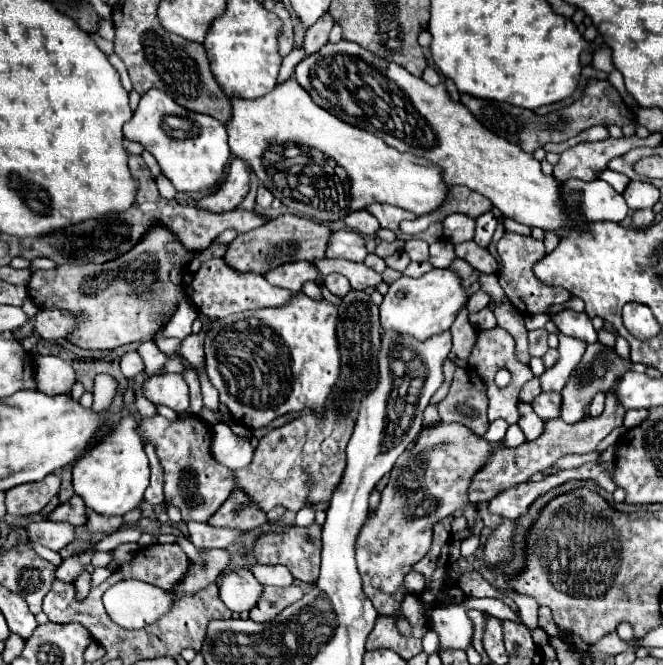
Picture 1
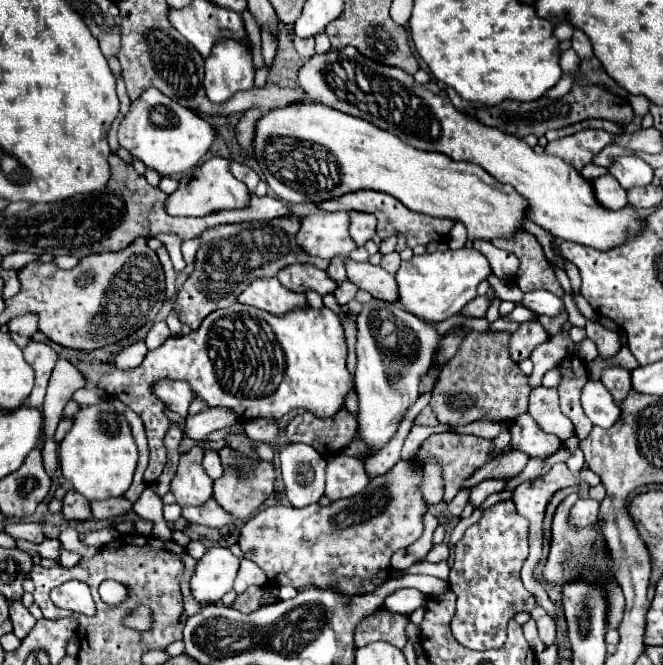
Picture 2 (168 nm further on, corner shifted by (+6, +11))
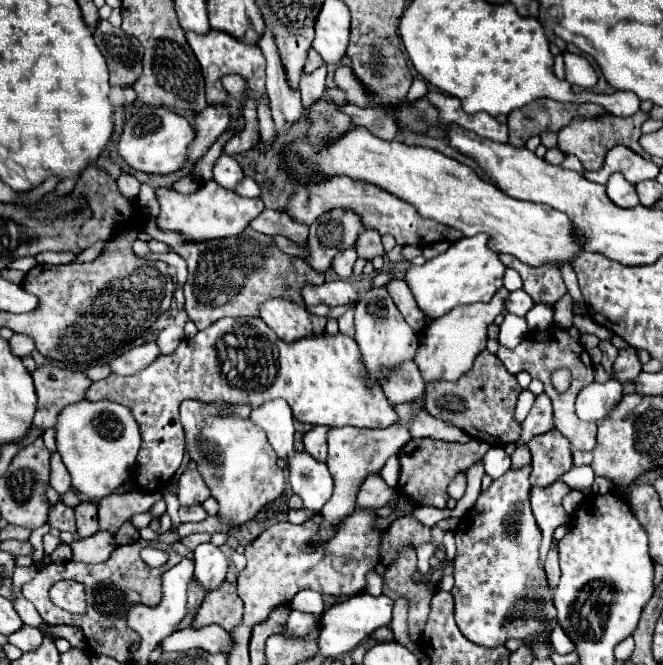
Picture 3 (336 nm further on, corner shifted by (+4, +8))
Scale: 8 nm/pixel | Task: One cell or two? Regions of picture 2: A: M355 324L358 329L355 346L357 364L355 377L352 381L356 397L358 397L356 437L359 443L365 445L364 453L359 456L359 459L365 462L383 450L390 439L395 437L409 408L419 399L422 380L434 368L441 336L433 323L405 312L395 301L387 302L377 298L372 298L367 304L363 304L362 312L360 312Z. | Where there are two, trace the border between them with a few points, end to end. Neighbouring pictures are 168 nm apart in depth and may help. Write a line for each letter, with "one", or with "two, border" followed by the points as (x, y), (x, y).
A: one

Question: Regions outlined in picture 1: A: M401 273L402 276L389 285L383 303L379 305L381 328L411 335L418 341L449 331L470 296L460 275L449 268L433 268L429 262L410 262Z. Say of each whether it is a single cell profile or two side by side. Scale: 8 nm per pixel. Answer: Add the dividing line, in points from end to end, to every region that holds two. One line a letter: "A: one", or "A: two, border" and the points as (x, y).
A: two, border (432, 267), (416, 277), (402, 276)

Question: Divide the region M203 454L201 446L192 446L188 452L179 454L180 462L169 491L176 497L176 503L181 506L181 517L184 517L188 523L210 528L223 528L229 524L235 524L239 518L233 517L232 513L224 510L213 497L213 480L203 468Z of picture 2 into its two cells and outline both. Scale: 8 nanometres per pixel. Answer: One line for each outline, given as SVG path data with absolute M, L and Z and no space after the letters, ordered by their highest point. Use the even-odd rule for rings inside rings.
M192 446L188 452L179 454L180 462L169 491L181 507L202 506L213 497L213 480L203 468L203 454L201 446Z
M211 497L202 506L181 507L181 517L190 524L202 525L210 528L223 528L235 524L239 518L222 508L218 501Z

